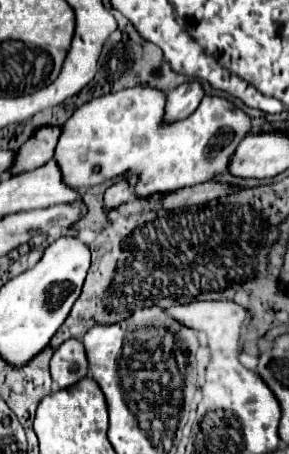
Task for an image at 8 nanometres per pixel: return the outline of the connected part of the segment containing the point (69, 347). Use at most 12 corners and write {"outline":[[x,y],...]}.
{"outline":[[68,339],[50,361],[66,389],[88,375],[82,341]]}

